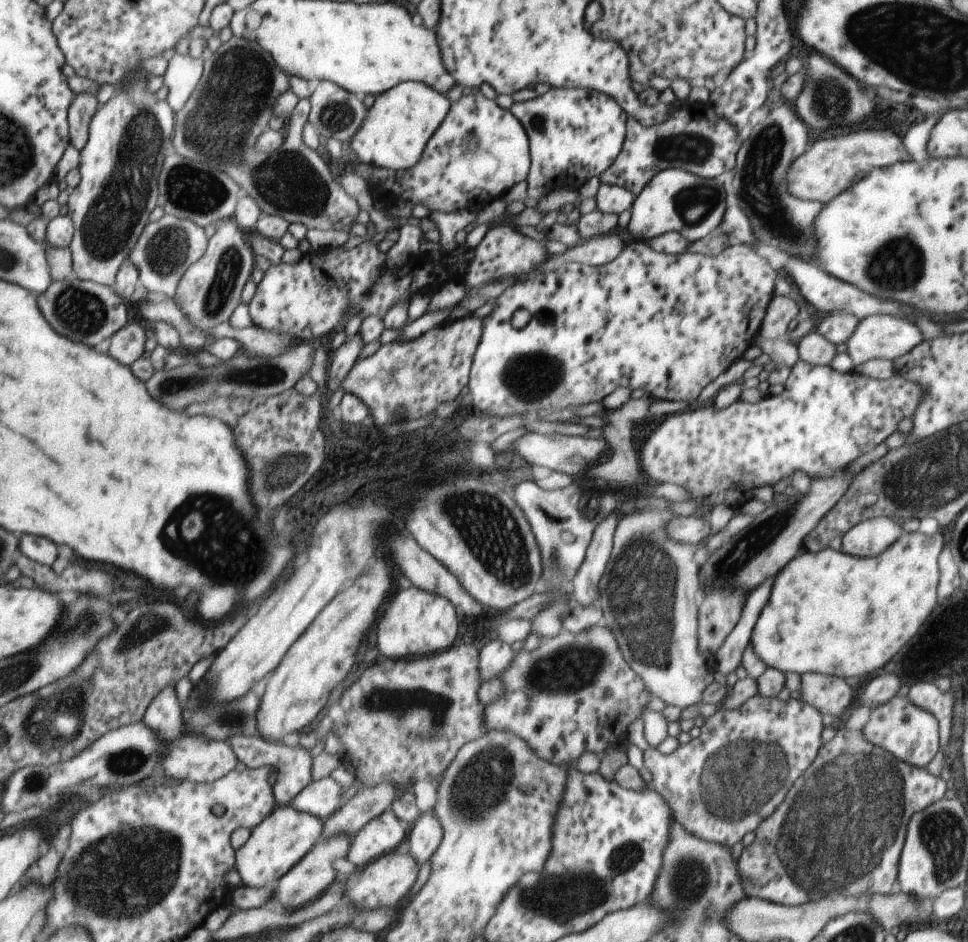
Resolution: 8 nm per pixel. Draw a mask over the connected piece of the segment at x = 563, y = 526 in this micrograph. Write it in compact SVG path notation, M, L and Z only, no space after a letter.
M535 481L520 482L514 488L516 502L527 513L528 520L532 520L532 528L538 537L539 547L543 553L544 578L551 585L550 600L548 606L538 612L532 622L531 632L540 634L543 638L554 638L563 630L562 622L570 613L575 603L572 601L572 580L584 558L586 550L592 542L594 528L612 512L618 508L618 502L614 493L602 493L599 510L592 516L586 517L580 508L580 498L592 498L590 494L584 494L582 488L578 488L576 481L560 489L546 490Z

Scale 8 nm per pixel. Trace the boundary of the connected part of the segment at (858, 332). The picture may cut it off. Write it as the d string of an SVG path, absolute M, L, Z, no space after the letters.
M872 315L858 321L854 334L848 338L846 350L852 359L854 366L860 366L872 359L884 360L900 359L910 354L916 347L924 343L924 336L918 326L905 318L890 315Z

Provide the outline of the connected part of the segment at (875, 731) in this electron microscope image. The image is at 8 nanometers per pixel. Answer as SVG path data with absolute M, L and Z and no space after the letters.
M896 696L886 704L870 710L870 718L861 730L866 740L891 752L895 757L912 766L926 766L940 750L938 738L942 738L939 719L928 709L918 708L907 696Z

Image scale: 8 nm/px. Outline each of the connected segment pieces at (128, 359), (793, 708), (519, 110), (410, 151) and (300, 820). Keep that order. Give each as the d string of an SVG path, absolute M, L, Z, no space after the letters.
M140 322L127 325L119 330L106 345L110 354L122 364L131 366L146 354L148 332Z
M756 694L740 708L718 710L703 721L700 736L690 739L688 744L679 745L676 752L666 756L657 748L650 747L643 751L643 758L645 767L652 774L650 785L666 798L671 814L680 824L692 836L731 847L741 841L744 834L762 826L763 820L778 808L792 782L815 762L818 750L822 750L820 734L822 716L818 708L792 697L782 701L778 697L764 698Z
M554 88L546 94L528 101L514 102L511 113L522 123L528 135L531 166L527 176L527 196L540 200L556 187L568 187L578 191L590 178L602 175L618 158L627 138L630 116L615 100L597 90L583 88Z
M419 81L397 84L376 98L368 111L368 118L353 139L352 147L364 164L390 168L395 172L408 170L420 160L426 144L450 110L450 98L431 85Z
M291 804L278 806L272 816L252 831L249 841L237 850L238 871L244 884L254 888L276 885L311 854L326 831L327 823L320 816L302 812Z

